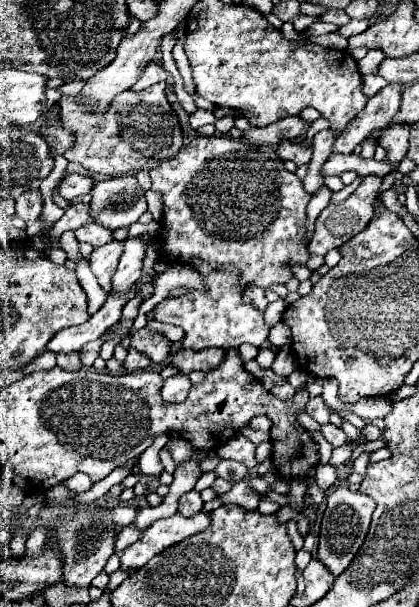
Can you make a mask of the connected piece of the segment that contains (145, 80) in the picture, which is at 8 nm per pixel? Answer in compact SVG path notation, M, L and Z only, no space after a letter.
M152 61L152 63L146 67L144 75L138 79L138 83L132 85L132 89L134 89L134 91L142 91L142 89L146 89L146 87L158 83L158 81L166 81L166 77L168 77L166 69L164 69L160 63L154 63L154 61Z

